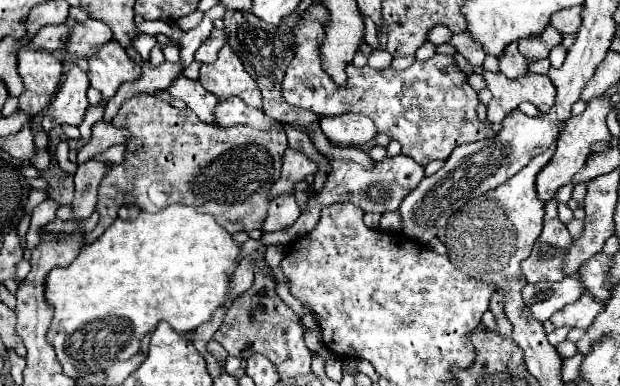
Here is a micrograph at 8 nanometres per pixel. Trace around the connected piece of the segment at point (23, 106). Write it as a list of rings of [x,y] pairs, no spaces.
[[[20,49],[18,73],[24,81],[24,91],[18,97],[18,109],[26,115],[40,113],[52,99],[62,77],[62,63],[46,51]]]

